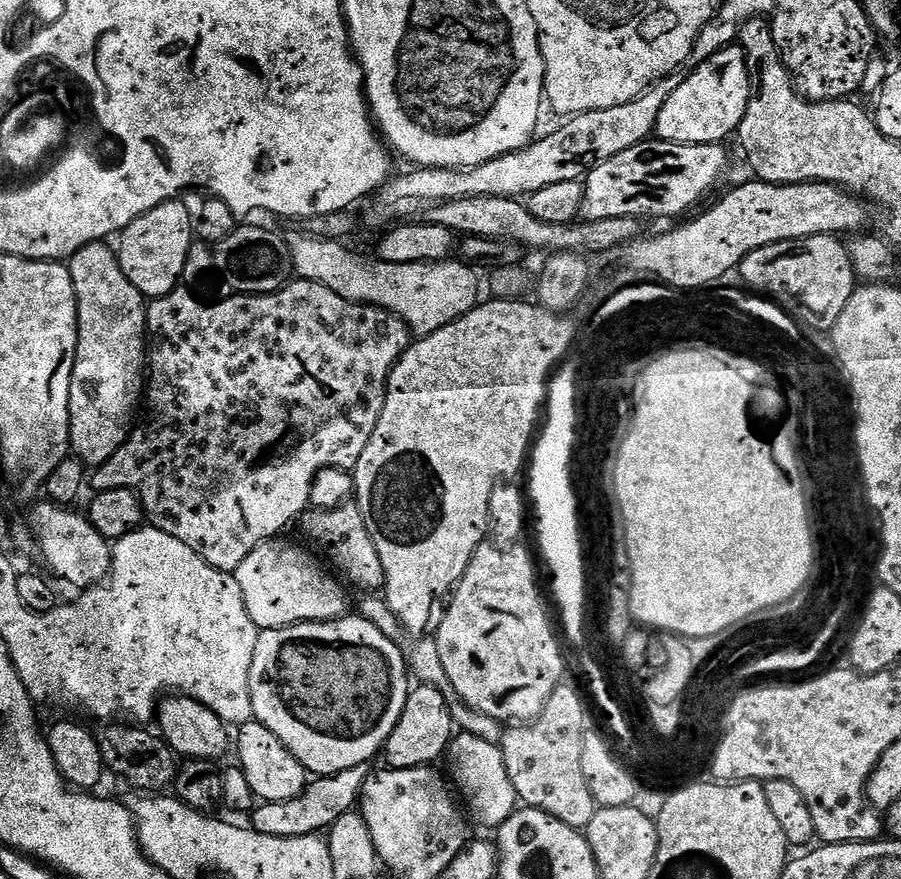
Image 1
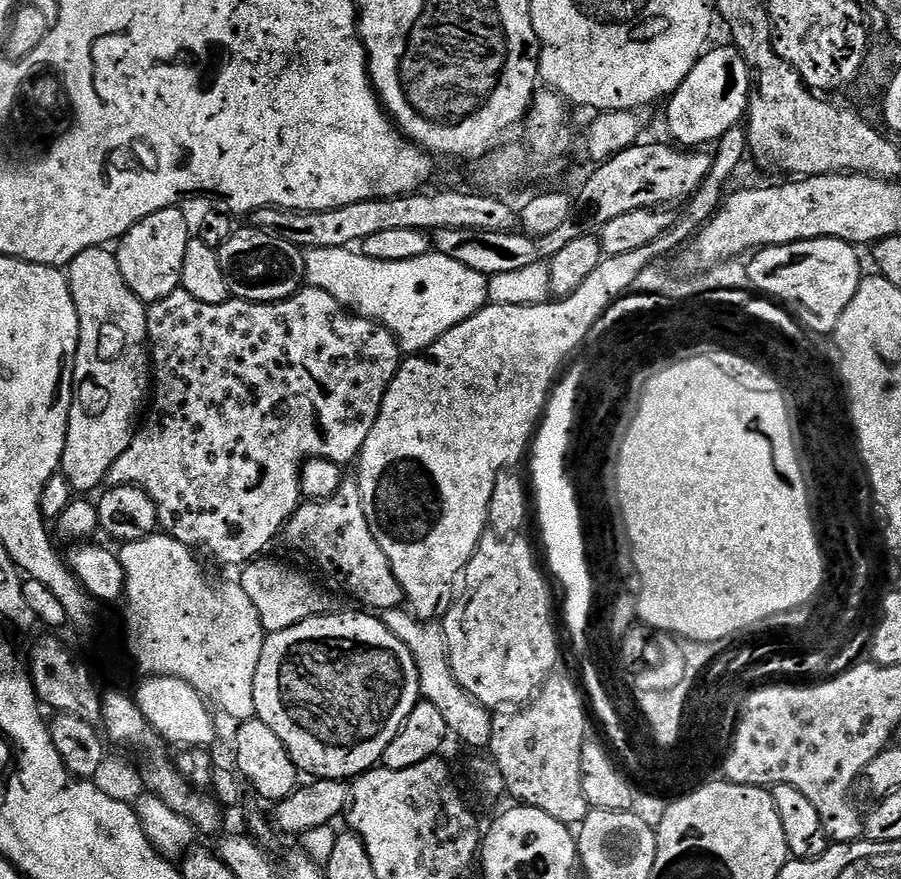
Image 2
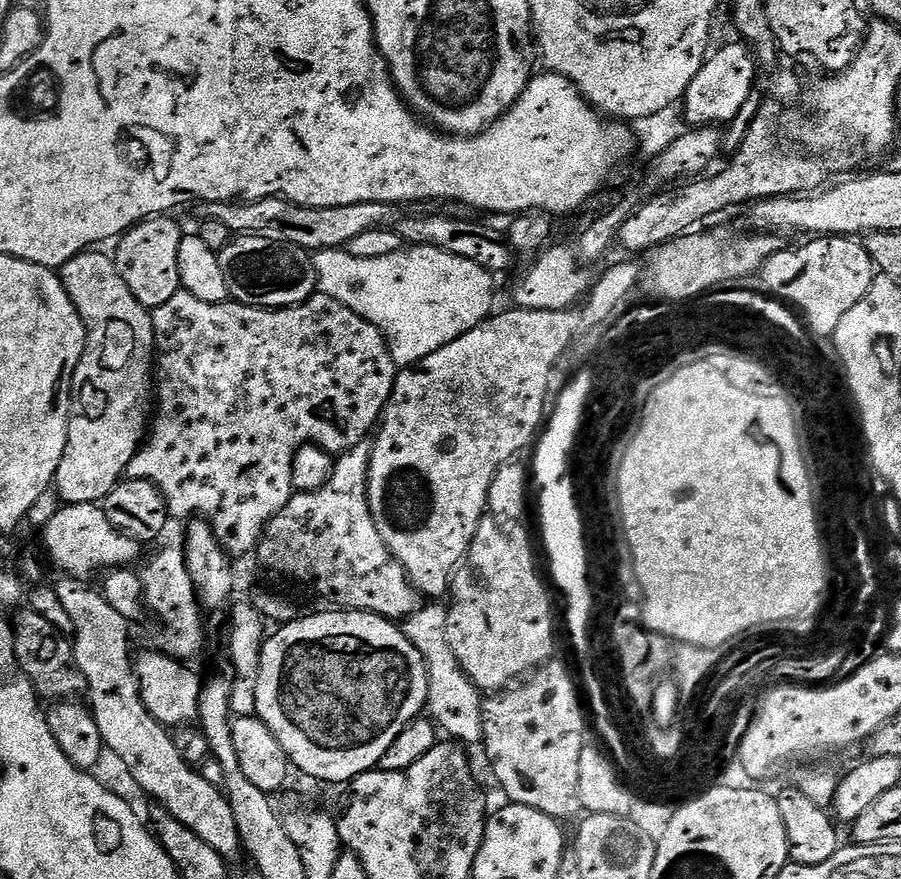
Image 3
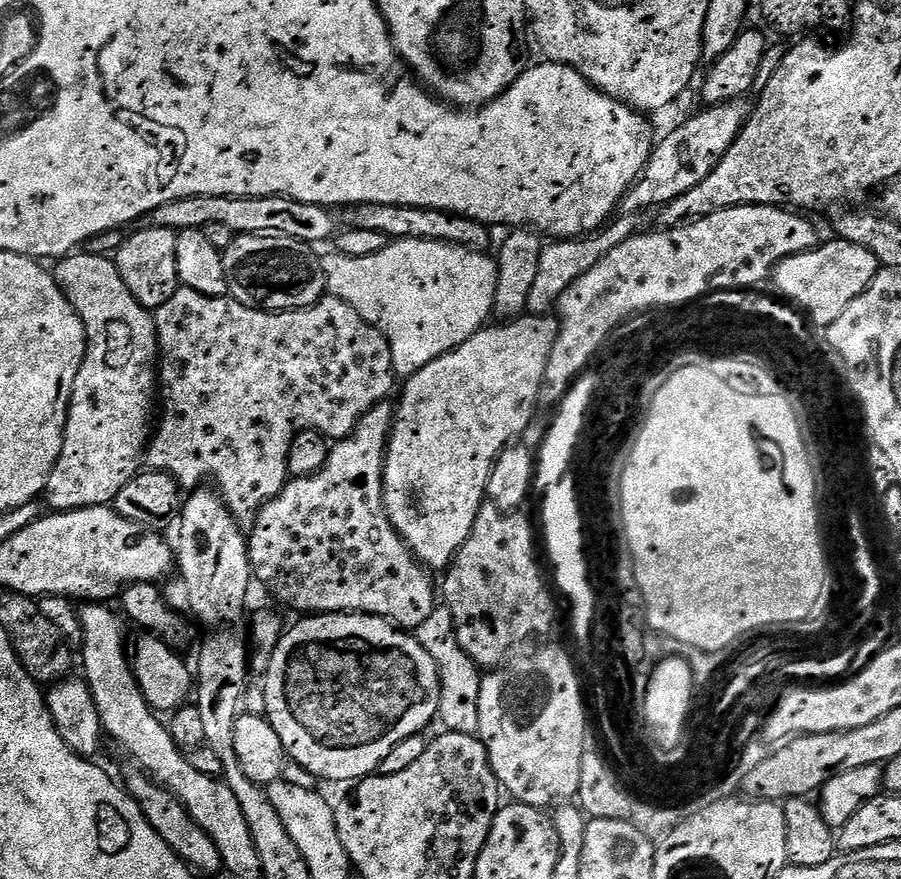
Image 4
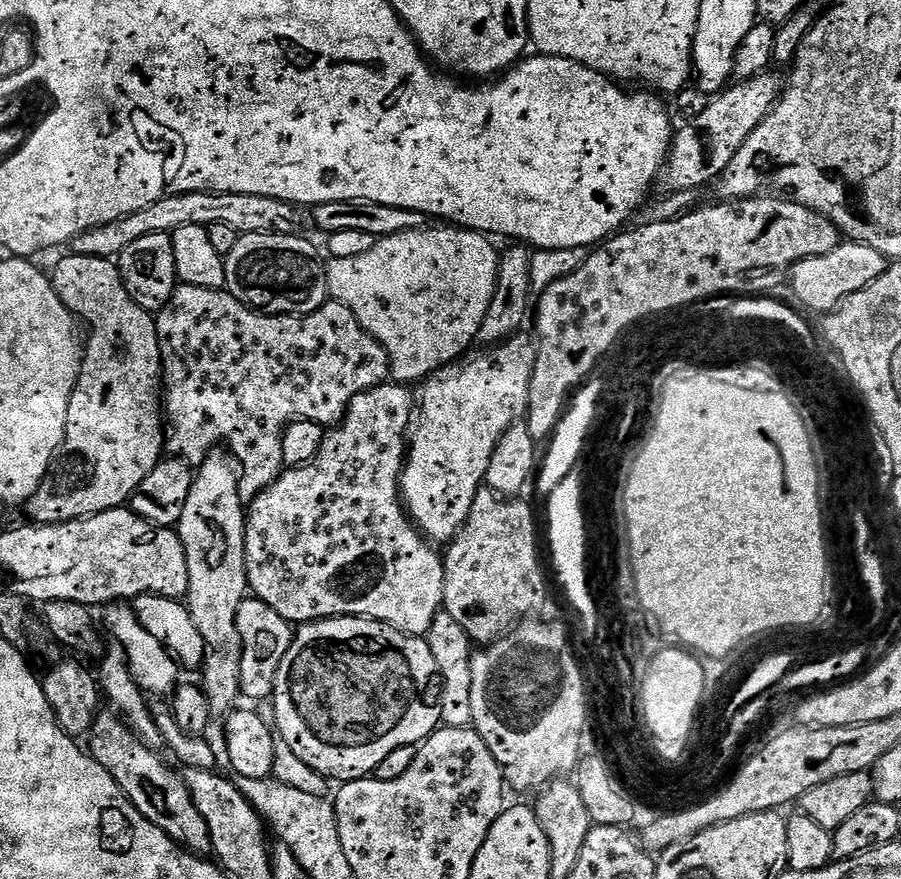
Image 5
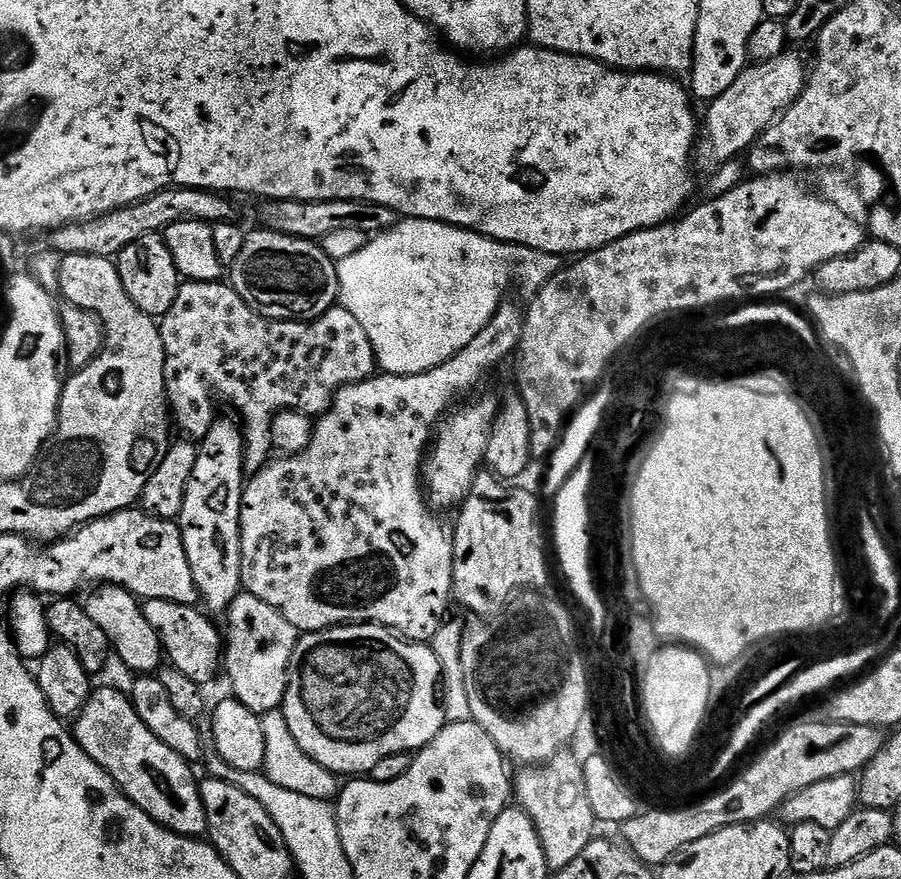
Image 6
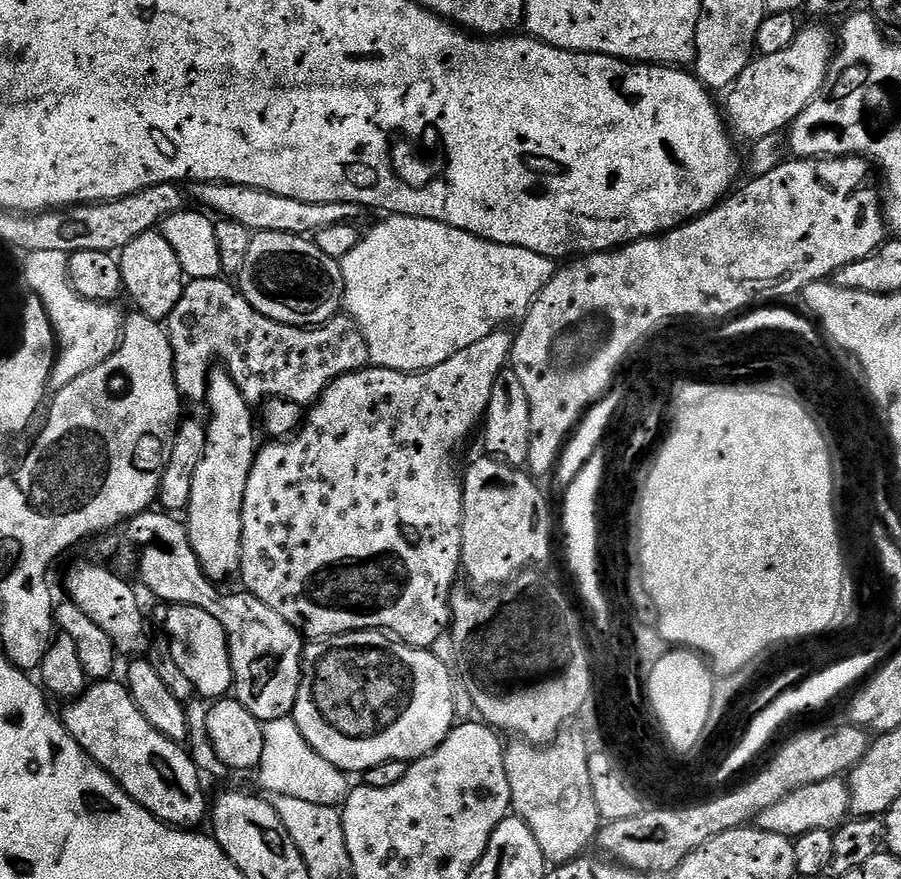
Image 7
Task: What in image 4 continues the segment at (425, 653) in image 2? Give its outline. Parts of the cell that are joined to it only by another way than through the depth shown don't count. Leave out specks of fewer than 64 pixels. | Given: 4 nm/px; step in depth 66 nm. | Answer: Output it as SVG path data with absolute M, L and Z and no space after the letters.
M438 606L430 614L430 618L426 618L426 622L422 622L422 626L418 626L414 630L414 635L416 641L428 651L430 658L434 658L440 675L439 723L444 723L443 727L449 732L476 736L480 730L478 726L478 690L482 674L478 665L470 658L470 654L460 645L452 611L446 606Z

